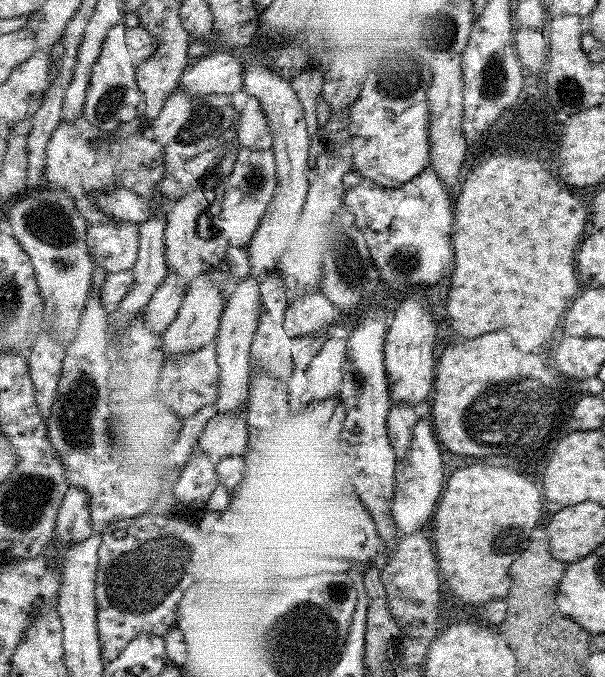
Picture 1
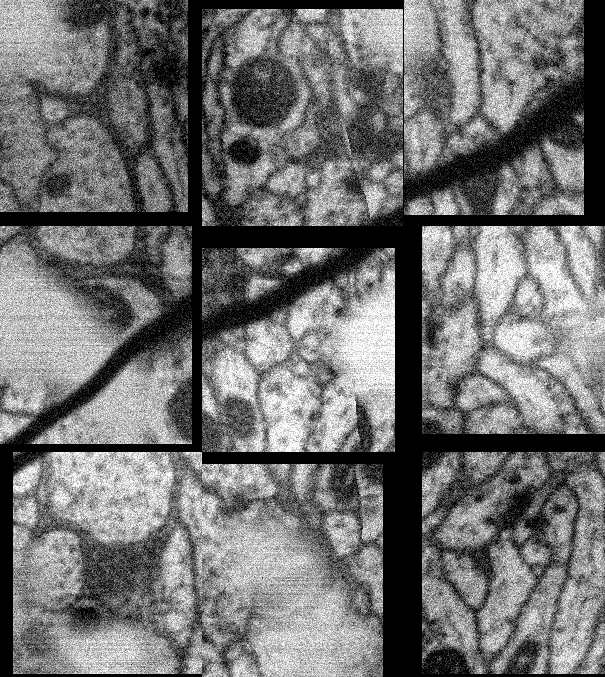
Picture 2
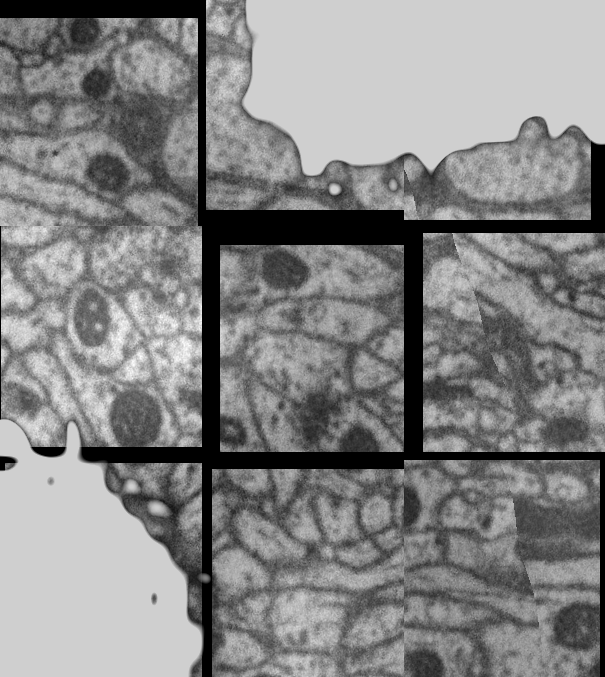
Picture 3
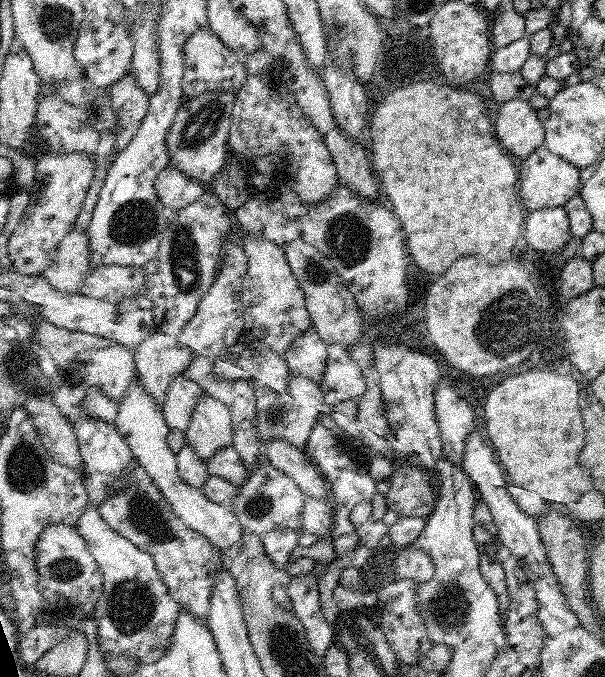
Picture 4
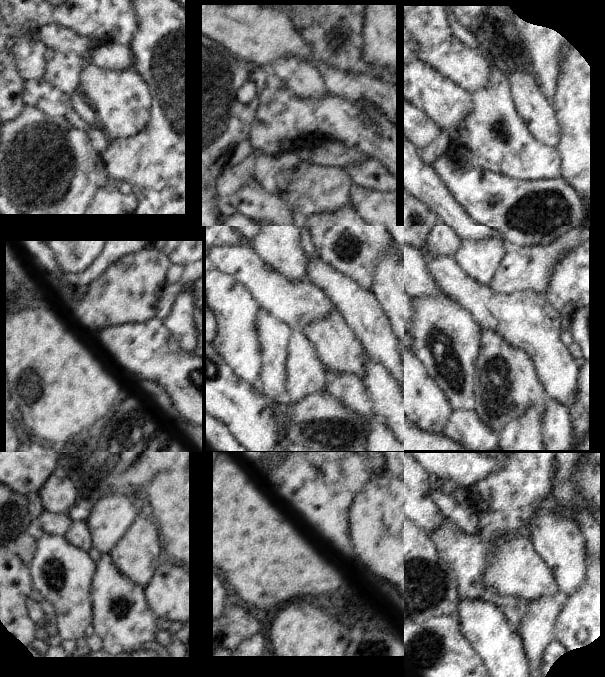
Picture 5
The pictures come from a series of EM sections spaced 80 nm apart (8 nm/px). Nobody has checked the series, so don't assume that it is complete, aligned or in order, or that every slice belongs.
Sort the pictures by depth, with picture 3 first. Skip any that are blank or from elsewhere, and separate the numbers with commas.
3, 4, 2, 1, 5

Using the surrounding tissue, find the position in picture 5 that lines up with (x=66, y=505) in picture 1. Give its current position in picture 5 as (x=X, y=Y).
(x=304, y=62)

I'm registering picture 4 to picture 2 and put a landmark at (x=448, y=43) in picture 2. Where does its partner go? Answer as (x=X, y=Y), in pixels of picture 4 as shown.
(x=254, y=665)

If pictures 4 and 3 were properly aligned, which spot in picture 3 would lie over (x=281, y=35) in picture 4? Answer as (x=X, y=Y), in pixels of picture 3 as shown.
(x=52, y=216)

